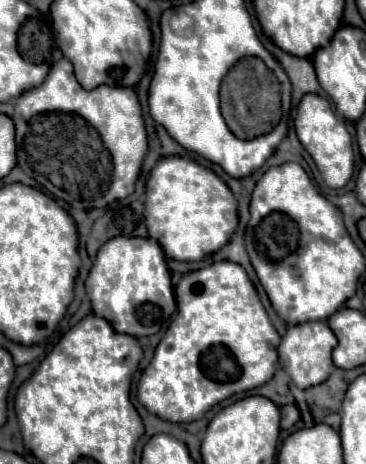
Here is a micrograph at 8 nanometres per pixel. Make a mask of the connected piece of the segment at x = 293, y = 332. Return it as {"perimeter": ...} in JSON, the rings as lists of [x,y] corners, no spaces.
{"perimeter":[[[306,322],[302,326],[290,326],[278,346],[280,366],[286,370],[286,374],[292,378],[292,382],[298,388],[318,386],[330,376],[330,372],[334,368],[334,364],[332,364],[334,346],[336,346],[336,338],[334,338],[334,332],[330,330],[328,322]]]}

